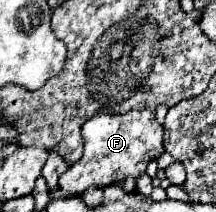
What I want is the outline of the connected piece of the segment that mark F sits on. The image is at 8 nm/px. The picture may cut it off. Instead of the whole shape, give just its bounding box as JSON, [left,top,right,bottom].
[59,108,163,194]

